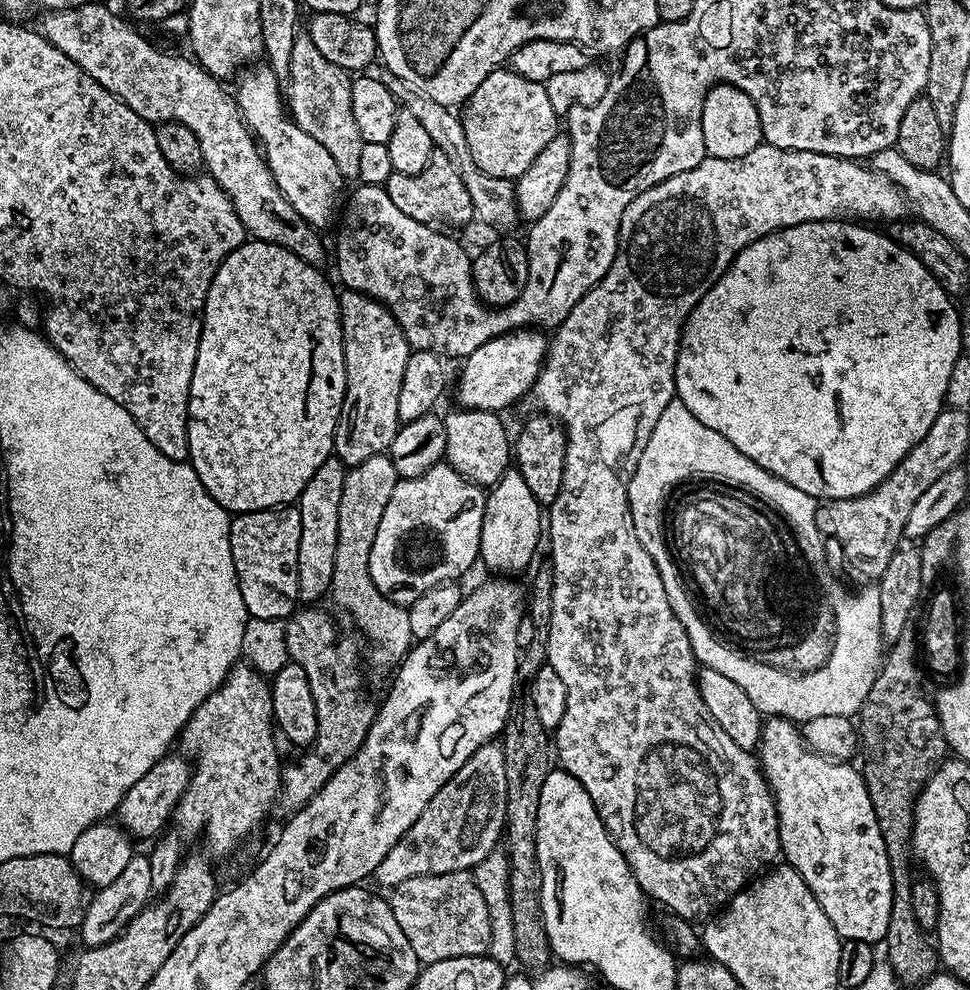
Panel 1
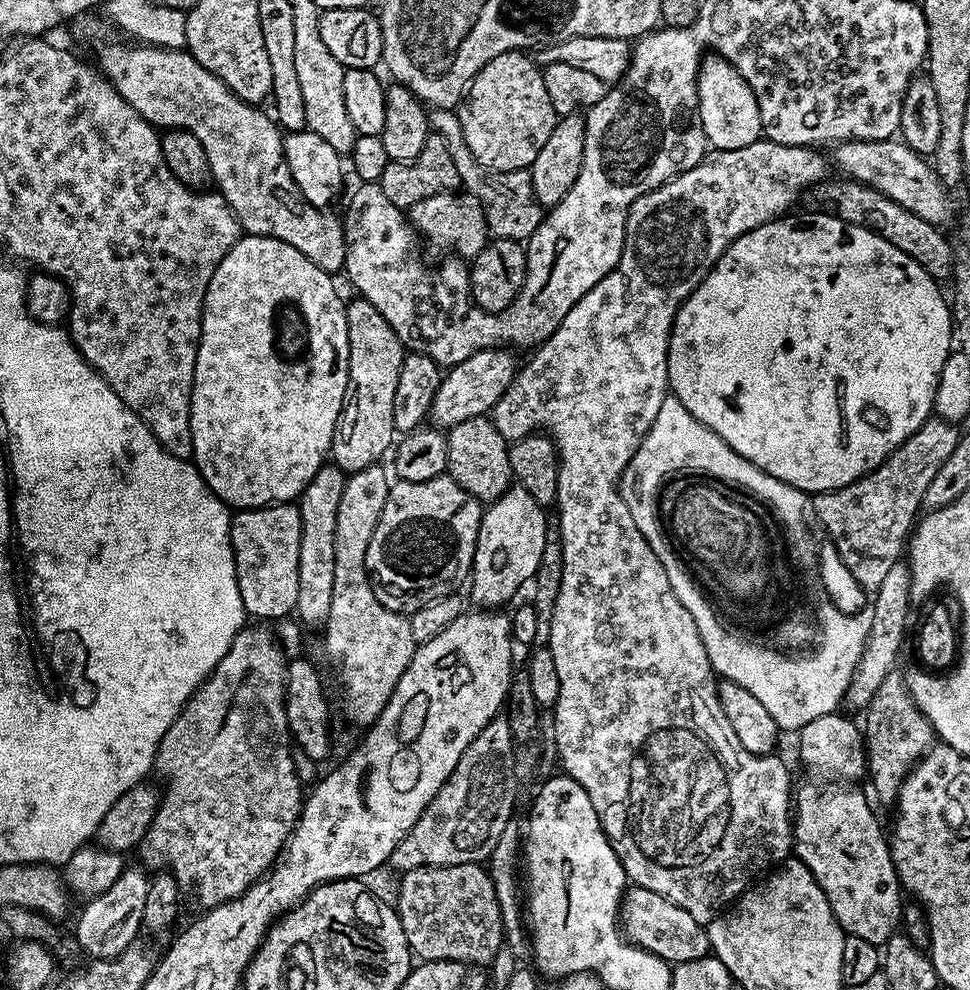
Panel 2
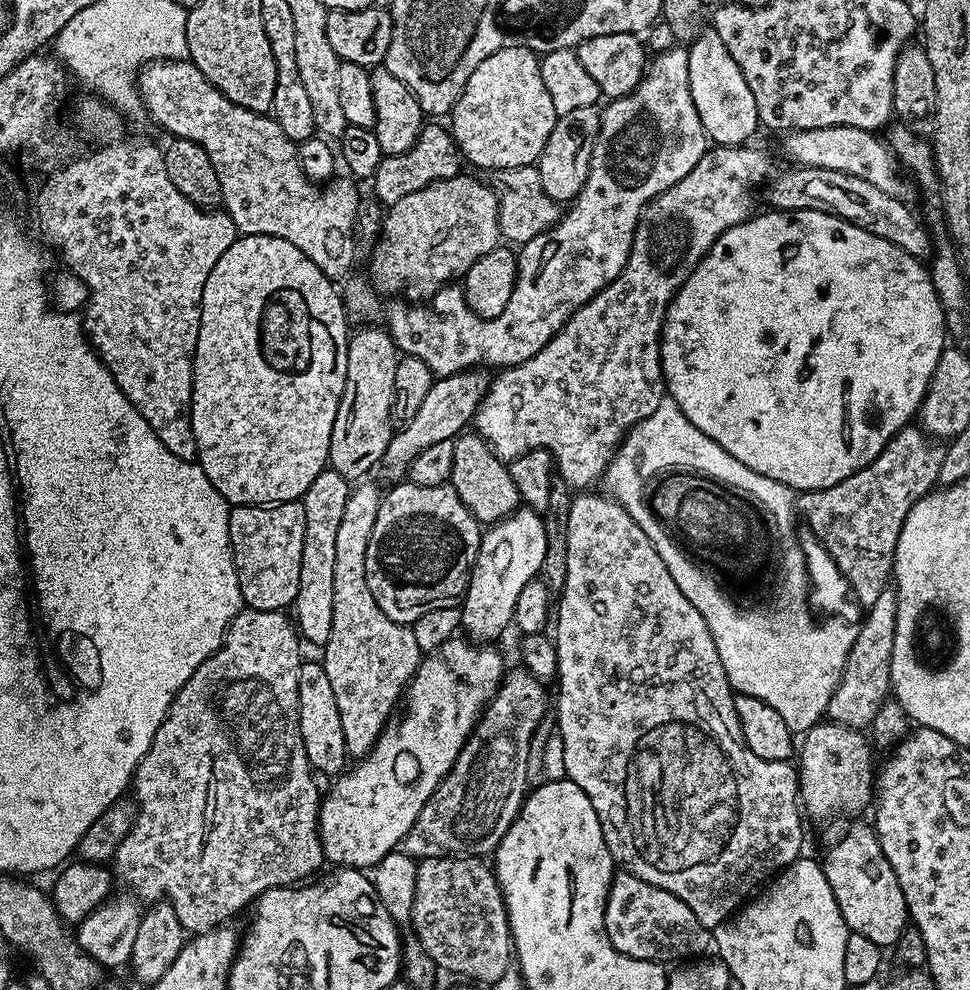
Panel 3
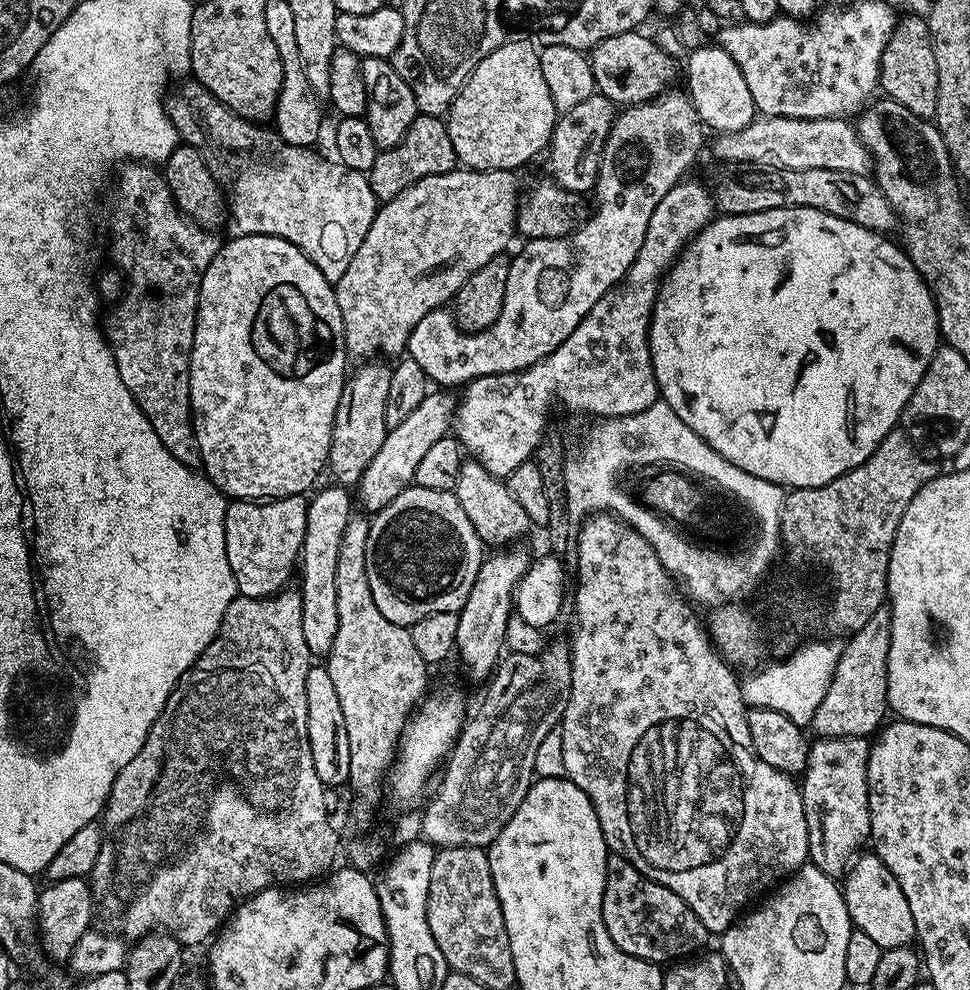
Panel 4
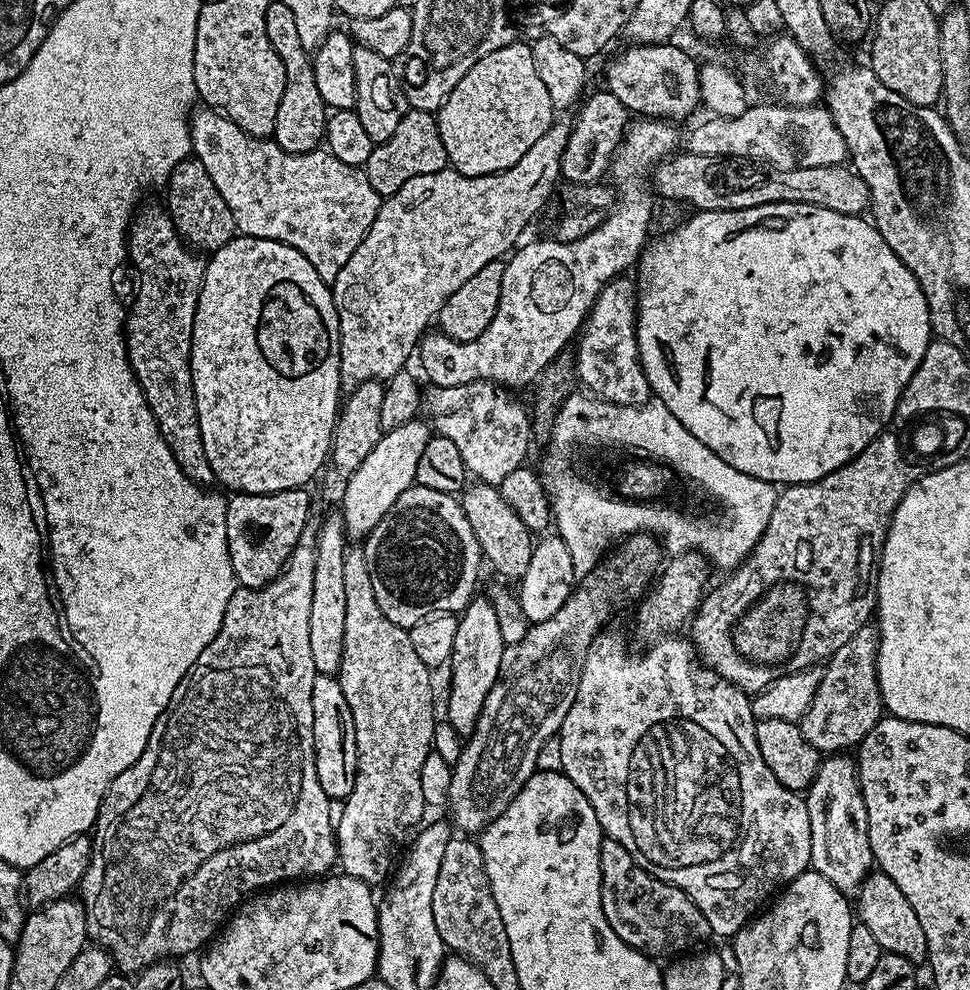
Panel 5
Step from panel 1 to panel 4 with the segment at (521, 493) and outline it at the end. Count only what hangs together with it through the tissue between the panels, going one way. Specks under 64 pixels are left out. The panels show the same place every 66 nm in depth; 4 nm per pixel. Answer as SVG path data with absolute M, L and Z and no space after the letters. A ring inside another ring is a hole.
M512 546L507 550L496 550L481 563L478 570L478 578L470 590L470 598L466 598L466 606L458 614L458 638L456 639L455 651L460 652L460 660L464 663L464 668L468 671L468 676L472 680L487 681L492 673L496 671L505 651L506 645L506 622L514 614L514 593L516 583L526 574L530 563L530 556L520 549L520 546Z

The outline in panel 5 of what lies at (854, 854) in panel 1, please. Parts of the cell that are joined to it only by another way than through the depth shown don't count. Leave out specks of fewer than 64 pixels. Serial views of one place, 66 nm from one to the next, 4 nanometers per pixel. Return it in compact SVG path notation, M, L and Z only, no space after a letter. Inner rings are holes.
M873 870L862 882L860 891L854 900L854 908L858 913L859 923L874 934L878 946L885 952L902 954L914 962L924 962L928 958L926 946L926 933L922 931L922 922L918 922L918 914L914 914L914 906L906 902L906 894L898 890L894 878L885 872Z

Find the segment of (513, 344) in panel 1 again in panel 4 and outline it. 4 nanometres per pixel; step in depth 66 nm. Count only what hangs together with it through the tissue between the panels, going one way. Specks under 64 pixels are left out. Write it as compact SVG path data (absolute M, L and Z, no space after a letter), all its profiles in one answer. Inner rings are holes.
M429 391L428 396L422 398L420 405L399 426L388 430L378 454L374 454L374 462L366 466L366 474L362 474L358 485L358 504L359 507L361 504L365 508L365 513L381 512L390 502L394 502L394 498L398 498L398 494L402 494L404 489L413 487L418 462L422 462L422 458L430 450L430 446L438 442L438 438L449 435L454 424L458 400L448 392L451 391Z

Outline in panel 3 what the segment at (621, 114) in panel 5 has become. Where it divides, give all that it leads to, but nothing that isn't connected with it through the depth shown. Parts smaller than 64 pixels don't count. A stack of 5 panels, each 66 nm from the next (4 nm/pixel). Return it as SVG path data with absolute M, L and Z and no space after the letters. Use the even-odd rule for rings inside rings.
M582 106L579 110L570 110L570 114L557 116L550 138L542 150L538 167L542 174L542 190L558 202L571 202L586 186L590 174L590 158L594 154L594 142L600 129L601 109L596 106Z

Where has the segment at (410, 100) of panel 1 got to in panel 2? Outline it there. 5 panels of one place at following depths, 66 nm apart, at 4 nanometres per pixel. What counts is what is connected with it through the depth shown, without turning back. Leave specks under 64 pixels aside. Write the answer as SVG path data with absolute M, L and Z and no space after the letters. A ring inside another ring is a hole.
M432 108L428 112L428 126L435 135L442 137L446 142L446 150L450 150L450 158L458 170L463 191L482 206L489 233L498 240L527 242L540 228L546 215L544 205L536 201L531 171L519 168L509 172L495 172L492 168L482 166L482 162L478 162L478 158L470 154L470 146L466 146L462 138L460 117L451 108Z

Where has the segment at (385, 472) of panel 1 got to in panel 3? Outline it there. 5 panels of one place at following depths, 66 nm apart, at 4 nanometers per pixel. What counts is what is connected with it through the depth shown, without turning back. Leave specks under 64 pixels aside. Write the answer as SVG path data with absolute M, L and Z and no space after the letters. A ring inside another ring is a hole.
M357 483L349 491L346 511L342 513L342 523L338 525L338 542L334 542L334 626L330 628L330 638L322 645L322 663L326 678L330 678L330 687L334 689L334 702L338 702L346 750L352 758L367 756L368 751L379 740L384 723L396 711L400 697L404 695L404 689L408 687L408 682L418 670L422 659L411 627L386 618L378 602L374 602L370 586L366 586L366 546L370 542L370 534L374 534L374 522L378 519L382 499L381 489L378 490L368 483Z

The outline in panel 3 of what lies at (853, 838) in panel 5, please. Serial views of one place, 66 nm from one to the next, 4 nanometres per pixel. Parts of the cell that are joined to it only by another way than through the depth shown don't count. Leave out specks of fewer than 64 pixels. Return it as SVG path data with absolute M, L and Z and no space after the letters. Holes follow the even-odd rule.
M821 722L803 733L801 740L804 741L798 744L798 799L809 821L852 816L873 803L874 748L861 729Z

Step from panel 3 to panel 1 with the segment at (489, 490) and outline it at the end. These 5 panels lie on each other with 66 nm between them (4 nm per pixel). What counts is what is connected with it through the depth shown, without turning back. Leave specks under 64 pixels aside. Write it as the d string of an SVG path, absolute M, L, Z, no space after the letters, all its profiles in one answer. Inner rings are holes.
M457 407L455 411L444 416L446 426L444 460L469 482L487 490L498 482L498 478L502 478L502 474L506 474L506 470L513 463L514 444L510 439L510 432L508 436L497 413L462 407Z

